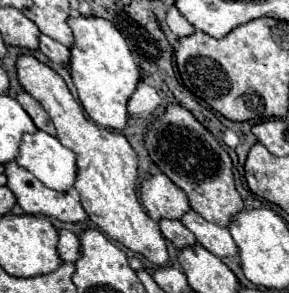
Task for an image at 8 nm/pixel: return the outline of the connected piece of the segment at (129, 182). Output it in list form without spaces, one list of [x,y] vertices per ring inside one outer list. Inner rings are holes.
[[[18,54],[16,60],[18,82],[20,86],[36,98],[50,120],[56,126],[56,138],[70,150],[76,152],[76,182],[74,188],[80,194],[82,208],[88,214],[92,226],[102,230],[108,238],[120,242],[132,252],[146,256],[150,262],[164,266],[168,262],[166,240],[158,228],[158,222],[152,220],[136,198],[136,176],[138,176],[138,156],[132,150],[130,142],[122,132],[102,128],[92,122],[84,108],[68,90],[66,82],[46,64],[42,64],[32,54]]]

